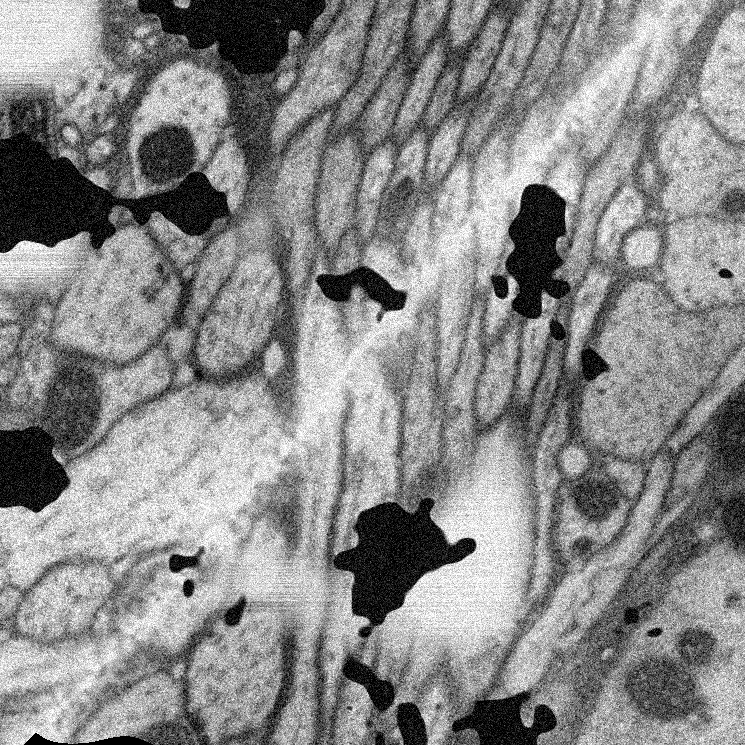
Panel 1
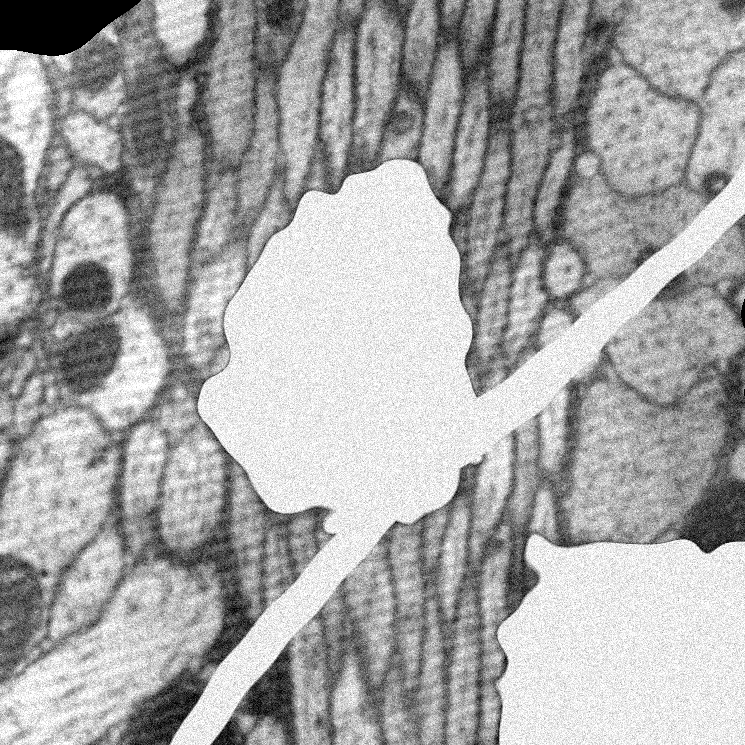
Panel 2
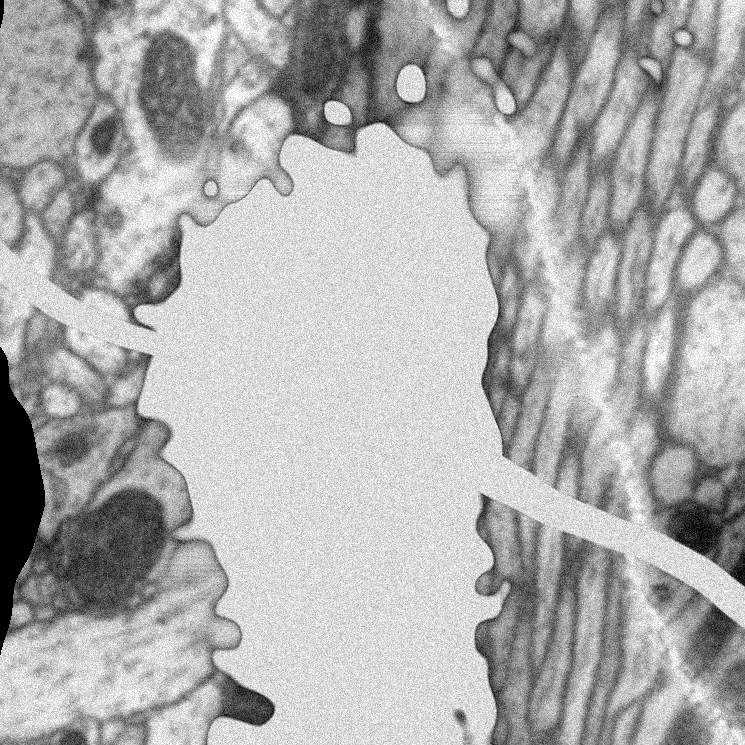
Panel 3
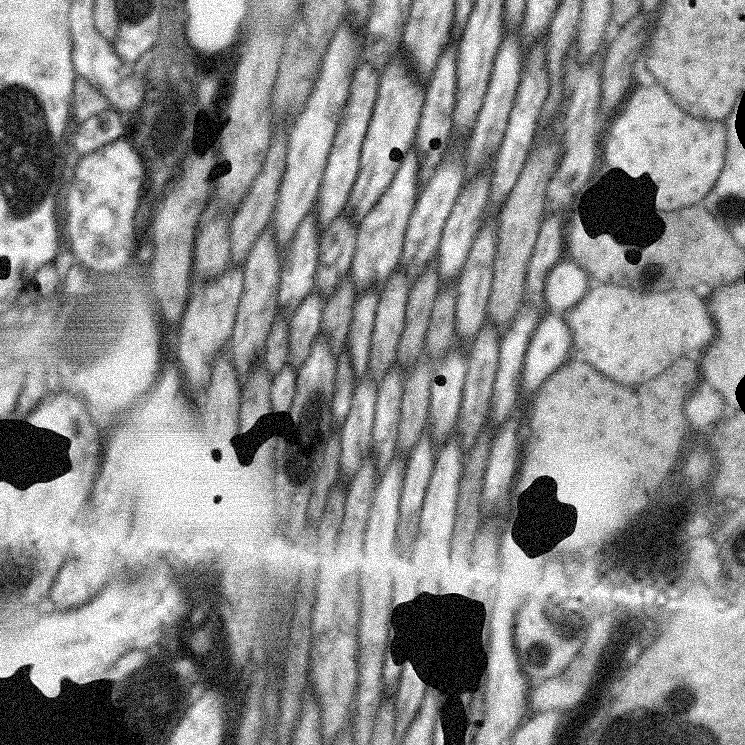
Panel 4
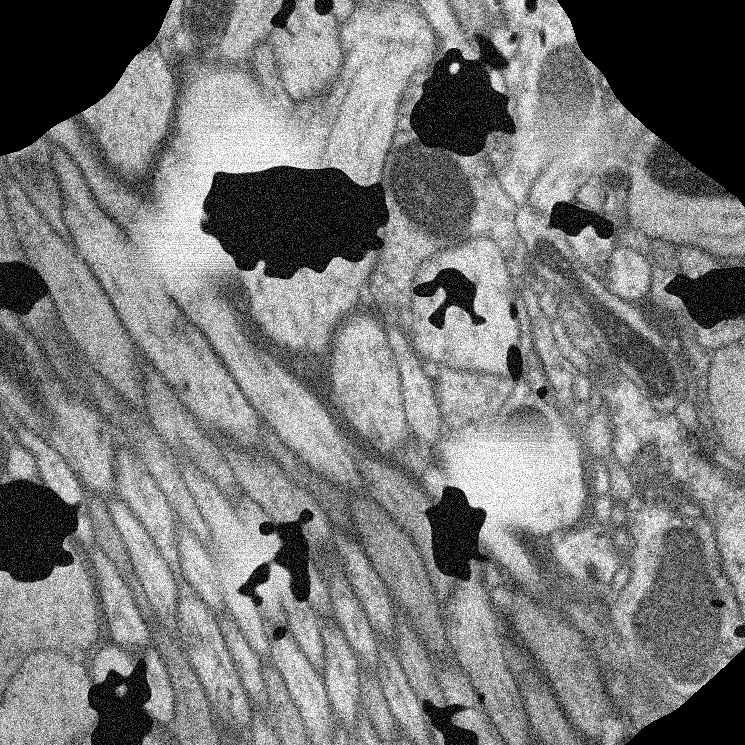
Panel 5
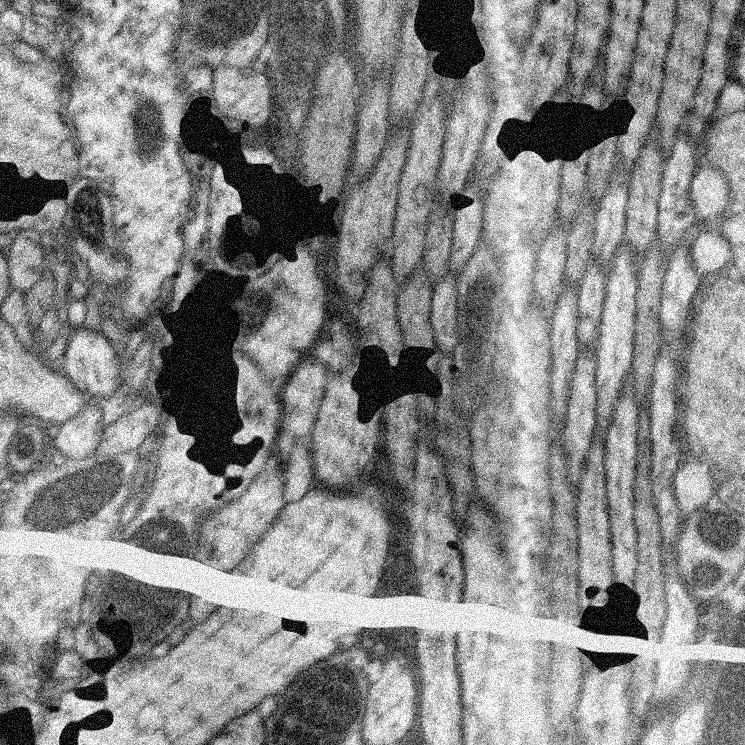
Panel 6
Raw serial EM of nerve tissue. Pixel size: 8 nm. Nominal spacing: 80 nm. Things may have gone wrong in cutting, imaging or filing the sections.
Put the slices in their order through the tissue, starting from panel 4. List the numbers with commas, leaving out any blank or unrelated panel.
4, 3, 2, 6, 1, 5

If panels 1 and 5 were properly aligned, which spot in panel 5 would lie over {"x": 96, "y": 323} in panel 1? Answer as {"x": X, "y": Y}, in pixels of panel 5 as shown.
{"x": 462, "y": 263}

